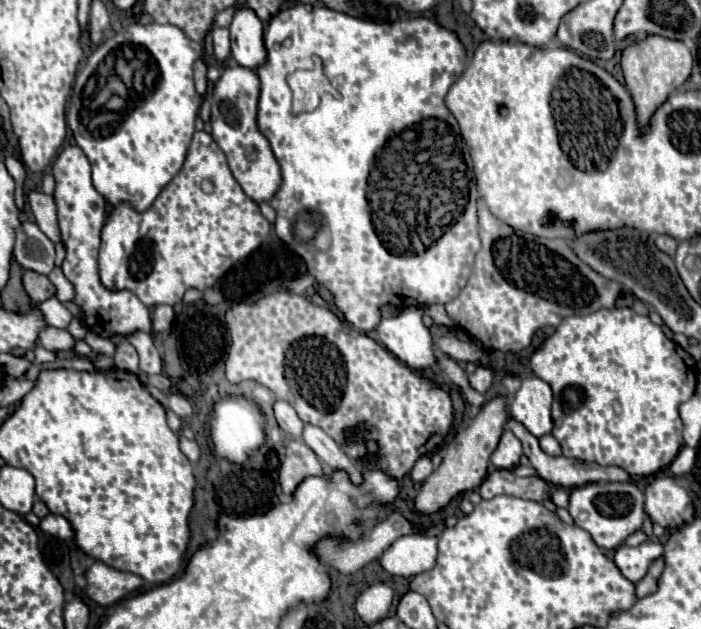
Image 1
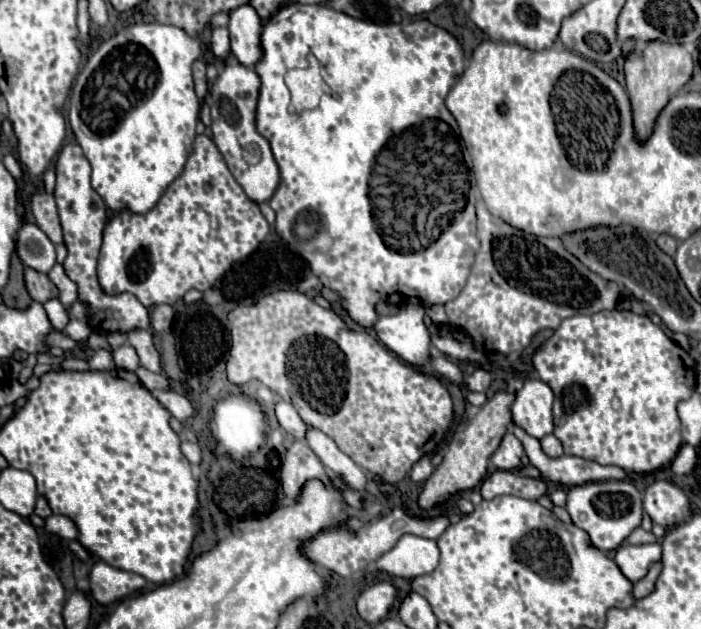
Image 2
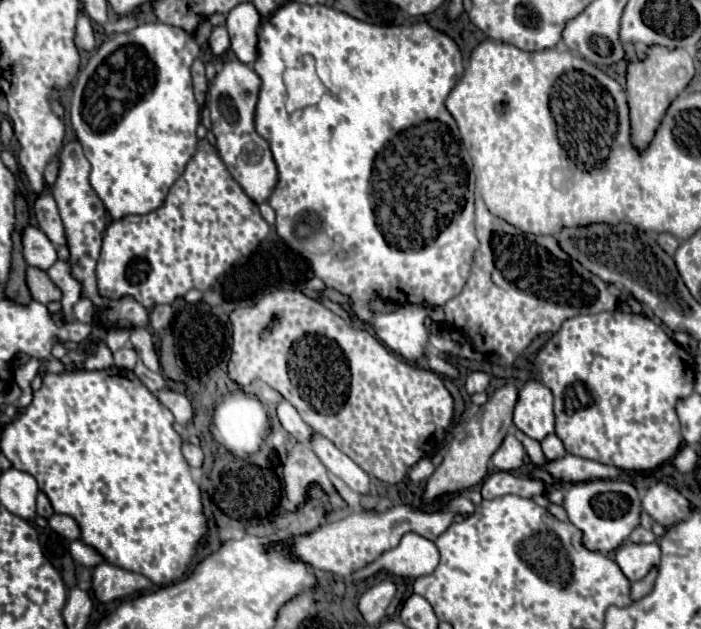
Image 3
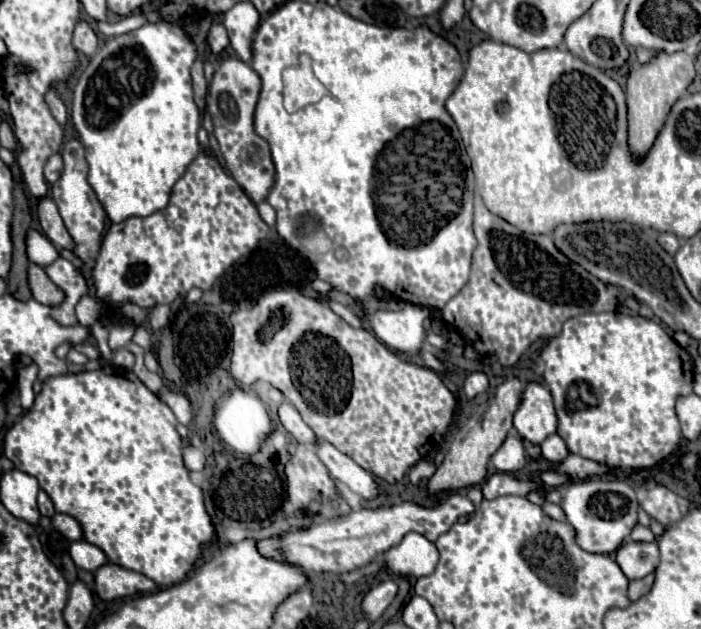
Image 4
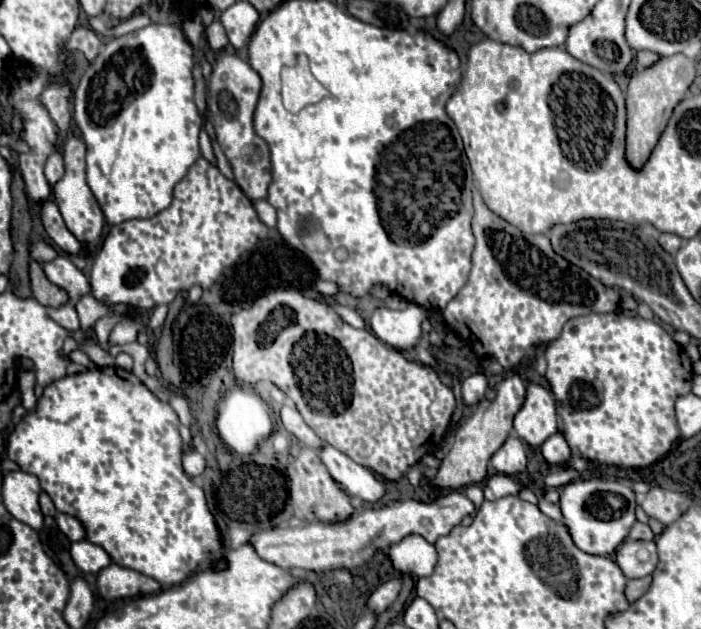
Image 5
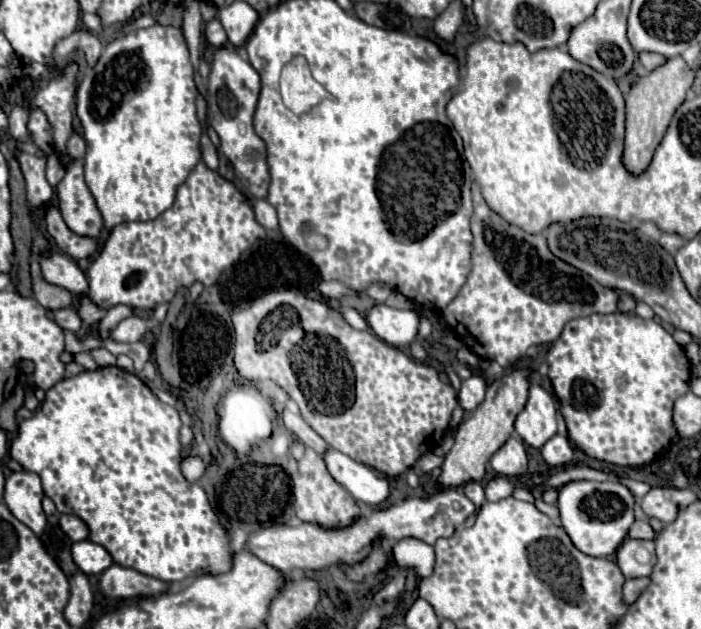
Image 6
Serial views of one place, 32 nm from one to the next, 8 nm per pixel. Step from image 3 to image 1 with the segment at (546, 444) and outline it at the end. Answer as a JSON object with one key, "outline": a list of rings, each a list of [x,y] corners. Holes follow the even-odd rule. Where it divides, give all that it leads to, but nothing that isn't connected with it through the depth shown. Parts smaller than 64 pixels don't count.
{"outline":[[[546,434],[546,436],[540,438],[540,448],[542,448],[546,454],[550,454],[550,456],[560,456],[560,454],[562,454],[560,444],[558,444],[558,440],[556,440],[552,434]]]}

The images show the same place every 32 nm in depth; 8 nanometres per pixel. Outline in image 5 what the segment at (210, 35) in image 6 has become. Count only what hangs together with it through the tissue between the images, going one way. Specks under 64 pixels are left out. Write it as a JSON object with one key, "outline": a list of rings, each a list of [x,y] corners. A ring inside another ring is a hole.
{"outline":[[[214,20],[208,30],[206,30],[206,38],[208,38],[208,44],[214,52],[220,52],[228,46],[228,36],[226,36],[226,30],[224,26],[220,24],[220,20]]]}

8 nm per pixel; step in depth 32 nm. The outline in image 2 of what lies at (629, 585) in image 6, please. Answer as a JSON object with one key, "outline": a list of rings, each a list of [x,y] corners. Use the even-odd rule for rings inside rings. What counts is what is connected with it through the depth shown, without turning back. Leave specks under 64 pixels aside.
{"outline":[[[660,562],[652,564],[652,568],[648,570],[648,574],[646,574],[640,582],[634,584],[634,598],[644,598],[644,596],[648,596],[648,594],[654,590],[656,578],[660,576],[660,572],[662,572],[662,564],[660,564]]]}

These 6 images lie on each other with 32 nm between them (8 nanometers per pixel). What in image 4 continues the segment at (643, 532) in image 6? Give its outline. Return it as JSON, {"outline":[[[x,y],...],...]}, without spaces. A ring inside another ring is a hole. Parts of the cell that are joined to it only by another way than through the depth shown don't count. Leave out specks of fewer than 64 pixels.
{"outline":[[[636,524],[634,530],[632,530],[632,534],[630,534],[630,540],[634,540],[634,542],[654,542],[656,536],[652,534],[650,528],[646,528],[642,524]]]}

